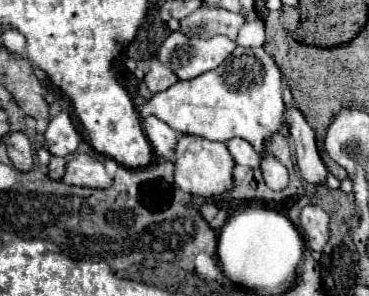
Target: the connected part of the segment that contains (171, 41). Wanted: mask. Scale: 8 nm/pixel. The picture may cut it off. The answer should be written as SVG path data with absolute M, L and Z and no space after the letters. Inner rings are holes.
M173 32L159 48L157 60L163 62L167 68L171 68L171 72L179 80L191 80L191 78L197 78L197 76L217 68L235 50L235 46L237 44L233 40L229 40L227 36L213 36L213 38L203 40L203 38L189 38L183 32Z

